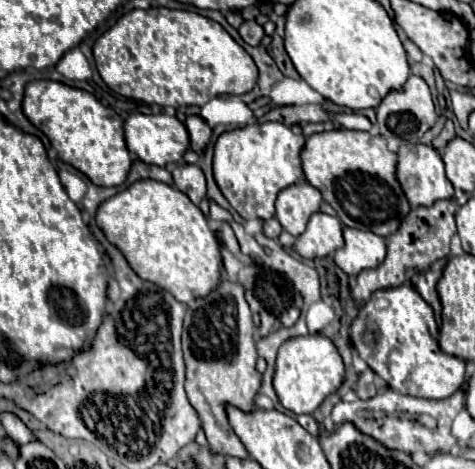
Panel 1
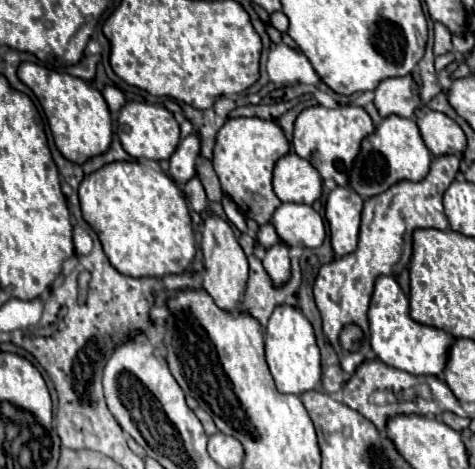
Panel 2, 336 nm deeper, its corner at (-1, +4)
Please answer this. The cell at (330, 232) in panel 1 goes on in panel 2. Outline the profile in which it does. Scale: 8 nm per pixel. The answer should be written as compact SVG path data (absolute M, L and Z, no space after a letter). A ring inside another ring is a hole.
M280 204L272 214L272 226L288 246L318 248L326 236L320 214L306 204Z

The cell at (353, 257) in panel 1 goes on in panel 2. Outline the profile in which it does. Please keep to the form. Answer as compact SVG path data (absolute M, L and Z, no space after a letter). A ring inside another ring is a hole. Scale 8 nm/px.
M338 186L328 194L324 212L330 226L330 242L338 258L350 254L358 244L362 206L364 200L350 188Z

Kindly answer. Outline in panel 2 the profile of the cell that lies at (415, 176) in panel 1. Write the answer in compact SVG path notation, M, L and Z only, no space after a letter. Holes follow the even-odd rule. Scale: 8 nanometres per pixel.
M388 116L376 126L370 136L362 140L360 152L354 160L354 168L350 172L350 188L362 198L376 196L400 180L422 180L430 170L430 162L432 154L426 148L414 118Z

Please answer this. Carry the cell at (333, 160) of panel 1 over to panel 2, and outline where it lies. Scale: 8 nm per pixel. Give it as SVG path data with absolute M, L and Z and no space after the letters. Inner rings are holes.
M312 106L304 108L296 122L294 122L294 152L308 160L320 176L334 178L340 186L348 186L348 166L354 162L360 142L374 132L374 124L364 108L360 106L338 106L338 108L324 108L324 106Z

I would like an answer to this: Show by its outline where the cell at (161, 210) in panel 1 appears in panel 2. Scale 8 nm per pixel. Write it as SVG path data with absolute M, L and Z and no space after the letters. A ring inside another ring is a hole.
M110 162L84 176L80 208L88 226L98 234L112 266L126 276L182 274L196 254L188 204L164 172L140 162Z

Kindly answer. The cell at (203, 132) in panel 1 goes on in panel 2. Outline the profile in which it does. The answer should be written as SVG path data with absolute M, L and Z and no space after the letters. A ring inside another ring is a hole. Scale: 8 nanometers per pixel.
M196 134L186 136L174 152L174 162L170 156L170 174L176 182L186 184L196 176L196 158L200 154L200 140Z

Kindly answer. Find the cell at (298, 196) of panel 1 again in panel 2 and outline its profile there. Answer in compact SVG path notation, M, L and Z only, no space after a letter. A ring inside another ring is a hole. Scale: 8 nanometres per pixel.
M288 152L274 166L274 192L282 202L312 204L322 194L322 178L308 160Z

